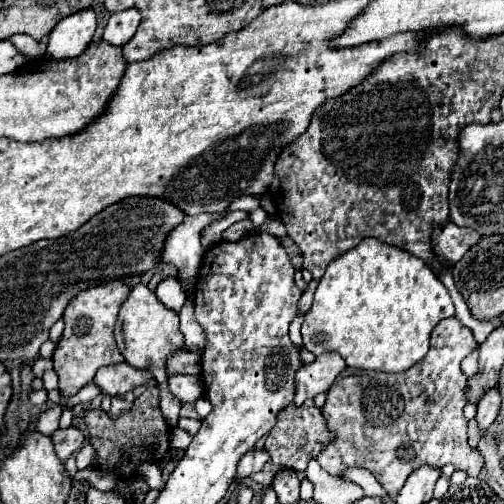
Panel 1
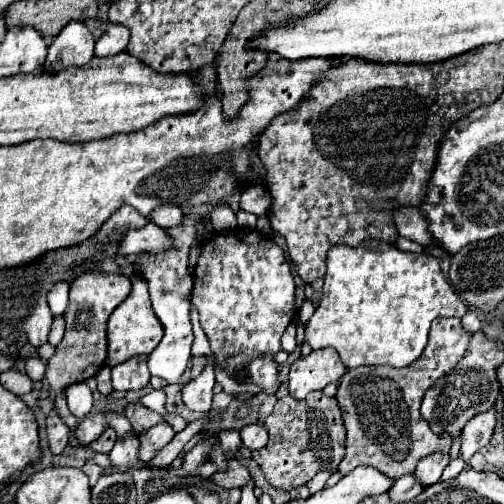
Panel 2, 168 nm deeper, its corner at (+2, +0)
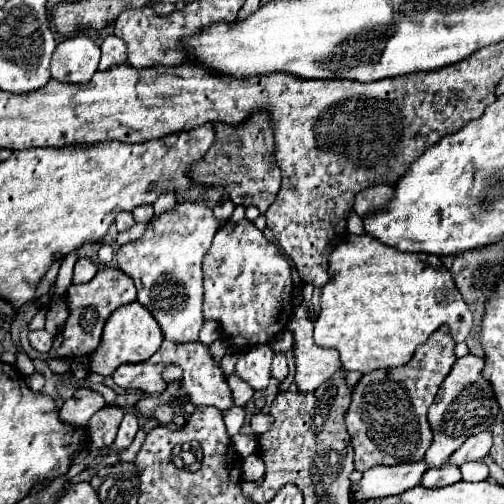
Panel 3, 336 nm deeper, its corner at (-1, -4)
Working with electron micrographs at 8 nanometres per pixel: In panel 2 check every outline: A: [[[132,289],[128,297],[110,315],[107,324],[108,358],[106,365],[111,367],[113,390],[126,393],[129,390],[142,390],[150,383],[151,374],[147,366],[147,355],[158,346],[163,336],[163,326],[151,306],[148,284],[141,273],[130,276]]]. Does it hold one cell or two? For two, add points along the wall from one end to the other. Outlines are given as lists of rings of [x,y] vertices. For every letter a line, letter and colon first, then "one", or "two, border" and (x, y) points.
A: two, border (146, 355), (133, 355), (111, 367)

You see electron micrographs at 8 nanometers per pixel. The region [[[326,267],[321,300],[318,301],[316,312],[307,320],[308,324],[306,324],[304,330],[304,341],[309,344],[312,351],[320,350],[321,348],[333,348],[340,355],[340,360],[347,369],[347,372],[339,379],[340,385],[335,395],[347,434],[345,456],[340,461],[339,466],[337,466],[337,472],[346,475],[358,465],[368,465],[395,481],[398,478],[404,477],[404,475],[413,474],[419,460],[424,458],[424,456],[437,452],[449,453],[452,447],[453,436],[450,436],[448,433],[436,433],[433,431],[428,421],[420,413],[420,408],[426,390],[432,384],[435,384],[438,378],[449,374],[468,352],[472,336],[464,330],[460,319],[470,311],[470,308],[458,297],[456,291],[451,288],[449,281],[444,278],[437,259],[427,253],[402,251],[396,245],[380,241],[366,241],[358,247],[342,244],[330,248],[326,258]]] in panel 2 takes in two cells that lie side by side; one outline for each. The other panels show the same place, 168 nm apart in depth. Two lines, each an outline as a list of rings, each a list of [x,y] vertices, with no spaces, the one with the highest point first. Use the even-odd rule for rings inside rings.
[[[366,241],[358,247],[345,244],[332,246],[326,258],[326,274],[321,300],[316,312],[307,320],[304,341],[312,351],[333,348],[340,355],[346,369],[360,366],[388,365],[404,368],[422,355],[436,318],[461,319],[470,311],[444,278],[439,262],[432,255],[402,251],[396,245],[380,241]]]
[[[436,318],[432,322],[422,355],[404,368],[360,366],[347,369],[339,379],[335,398],[346,430],[345,456],[337,472],[346,475],[358,465],[368,465],[388,478],[397,480],[413,474],[418,462],[429,454],[449,453],[453,436],[436,433],[420,413],[426,390],[438,378],[449,374],[468,352],[472,336],[458,318]]]

